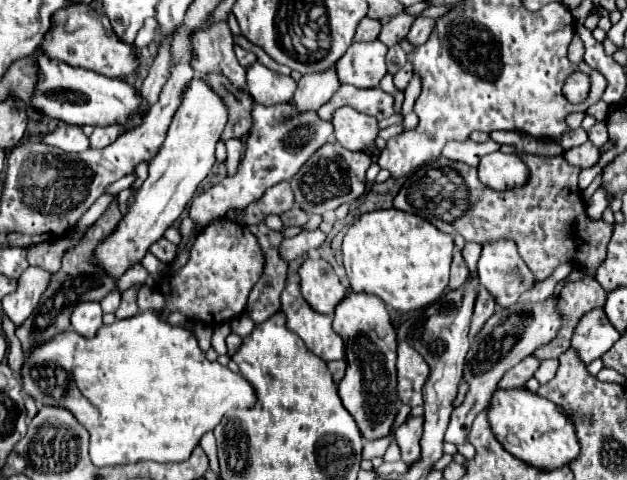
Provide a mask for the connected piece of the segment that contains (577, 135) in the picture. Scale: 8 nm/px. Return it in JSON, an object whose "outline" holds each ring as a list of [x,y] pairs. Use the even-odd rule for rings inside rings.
{"outline":[[[577,128],[577,130],[567,132],[567,134],[563,136],[561,146],[563,146],[565,150],[569,150],[569,148],[575,148],[575,146],[581,146],[583,142],[587,142],[587,132],[585,132],[583,128]]]}

